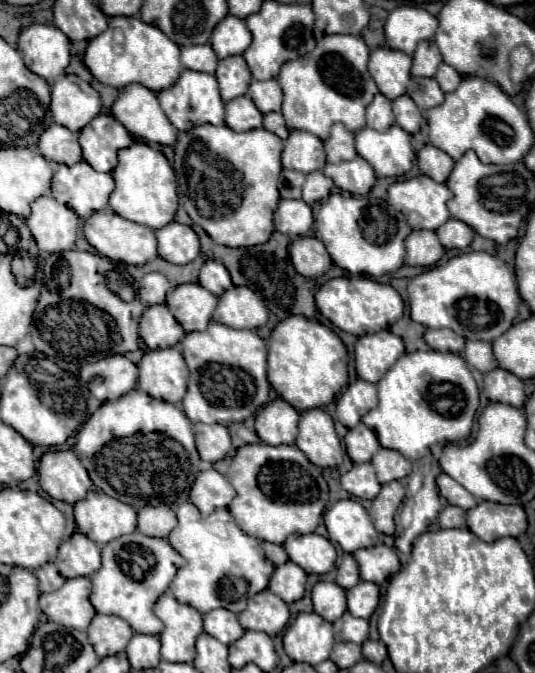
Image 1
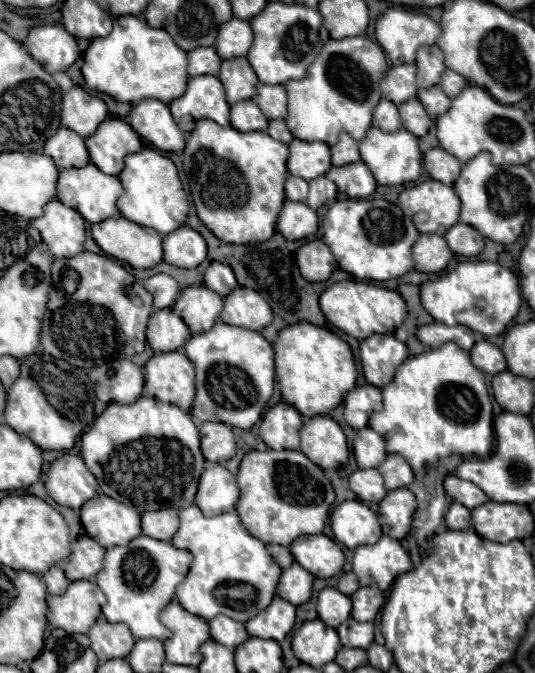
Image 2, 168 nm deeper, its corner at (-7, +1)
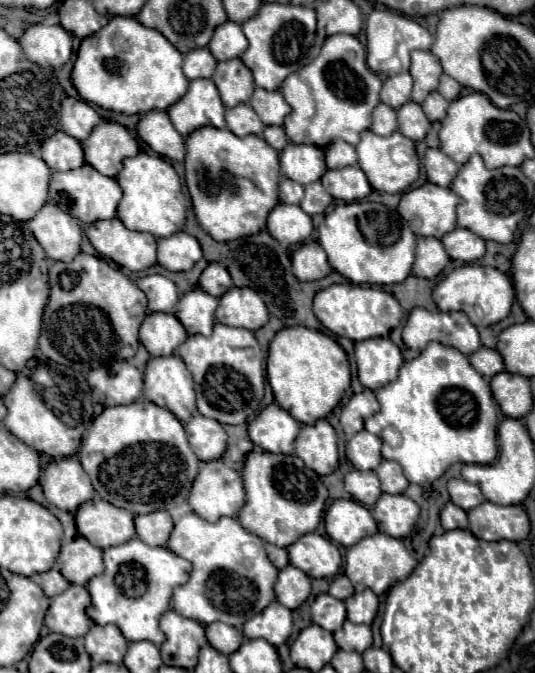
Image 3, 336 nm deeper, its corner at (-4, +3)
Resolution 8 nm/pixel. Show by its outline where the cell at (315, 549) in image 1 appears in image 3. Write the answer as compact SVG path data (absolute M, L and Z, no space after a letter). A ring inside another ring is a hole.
M308 533L300 537L294 545L288 547L288 555L290 565L302 569L312 579L336 575L342 563L338 547L318 533Z

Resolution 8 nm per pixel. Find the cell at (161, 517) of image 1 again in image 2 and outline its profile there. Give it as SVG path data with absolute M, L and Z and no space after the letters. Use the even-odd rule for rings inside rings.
M159 509L159 511L147 511L141 519L143 533L155 539L171 541L171 537L179 529L179 515L175 509Z

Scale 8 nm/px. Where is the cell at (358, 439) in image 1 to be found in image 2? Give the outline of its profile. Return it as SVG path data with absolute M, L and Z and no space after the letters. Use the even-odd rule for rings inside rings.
M371 427L359 429L353 439L353 455L357 459L359 469L379 467L383 463L383 457L387 457L383 435L373 431Z

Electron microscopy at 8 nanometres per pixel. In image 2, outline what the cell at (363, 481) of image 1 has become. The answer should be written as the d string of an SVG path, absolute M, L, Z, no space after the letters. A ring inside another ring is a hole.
M359 469L349 477L351 491L365 503L379 503L387 489L383 485L383 477L377 469Z

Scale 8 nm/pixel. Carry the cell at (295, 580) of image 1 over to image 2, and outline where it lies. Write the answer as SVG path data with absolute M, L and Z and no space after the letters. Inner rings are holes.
M295 561L291 567L287 567L283 571L279 585L277 585L277 593L285 601L291 601L293 605L301 605L301 603L309 601L309 597L311 597L311 583L313 583L311 573L307 573Z

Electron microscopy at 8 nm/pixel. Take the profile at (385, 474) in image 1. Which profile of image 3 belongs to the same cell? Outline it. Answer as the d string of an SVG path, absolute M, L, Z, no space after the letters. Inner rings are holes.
M382 461L376 469L376 475L380 479L380 489L384 493L404 493L410 485L402 473L402 467L396 461Z

